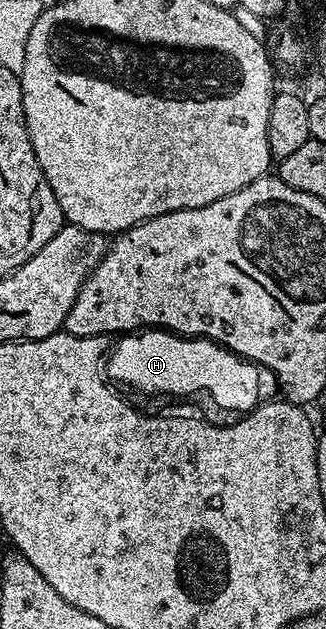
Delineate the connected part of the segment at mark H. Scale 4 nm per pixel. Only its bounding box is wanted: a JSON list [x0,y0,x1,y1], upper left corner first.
[105,329,262,414]

